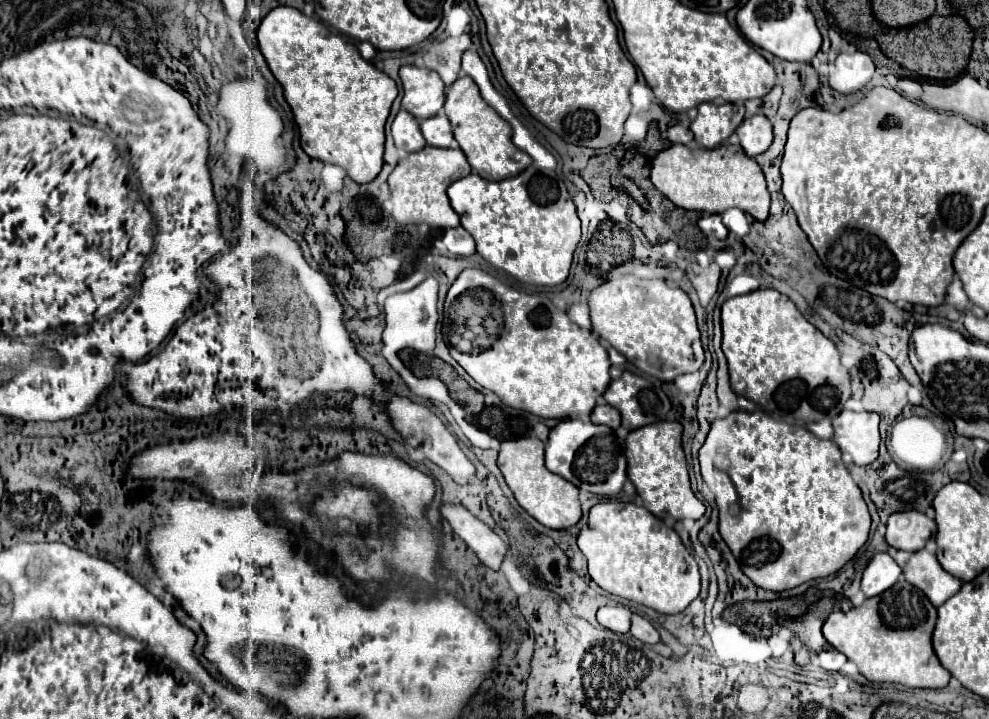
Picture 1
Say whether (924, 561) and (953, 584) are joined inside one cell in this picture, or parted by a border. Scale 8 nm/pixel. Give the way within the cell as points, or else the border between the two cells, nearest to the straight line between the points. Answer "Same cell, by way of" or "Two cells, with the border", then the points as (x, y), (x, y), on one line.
Same cell, by way of (937, 577)

